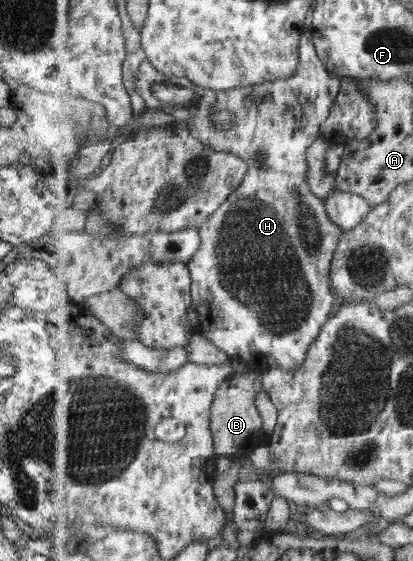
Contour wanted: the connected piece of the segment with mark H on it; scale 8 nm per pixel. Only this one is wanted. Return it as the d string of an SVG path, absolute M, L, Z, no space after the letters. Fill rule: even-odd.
M304 30L301 36L301 46L299 47L301 62L296 74L292 78L277 79L269 81L262 85L253 85L243 89L234 89L230 91L212 92L202 88L200 94L204 100L212 98L214 108L199 108L204 110L202 122L208 124L208 118L212 113L223 113L230 111L231 117L227 119L230 126L234 129L229 131L219 131L212 128L210 124L210 144L219 151L226 151L237 154L244 162L248 163L248 172L244 177L243 185L208 219L208 222L201 223L198 228L201 236L201 245L198 252L187 262L191 272L192 286L191 293L193 296L193 308L199 314L199 324L196 332L206 335L218 348L221 348L226 354L229 354L233 360L242 362L243 365L249 366L254 371L265 373L270 369L282 369L284 371L293 371L299 369L307 360L307 354L311 346L315 344L316 338L327 324L332 310L334 310L334 294L332 294L333 282L331 281L332 259L335 257L336 249L346 230L338 226L330 217L327 206L322 198L318 198L310 188L308 188L307 172L309 169L308 159L306 156L308 148L319 138L323 138L320 127L324 121L330 117L331 105L335 103L336 97L340 95L342 88L342 78L333 74L327 67L318 60L316 50L314 50L314 40L312 40L312 30Z

